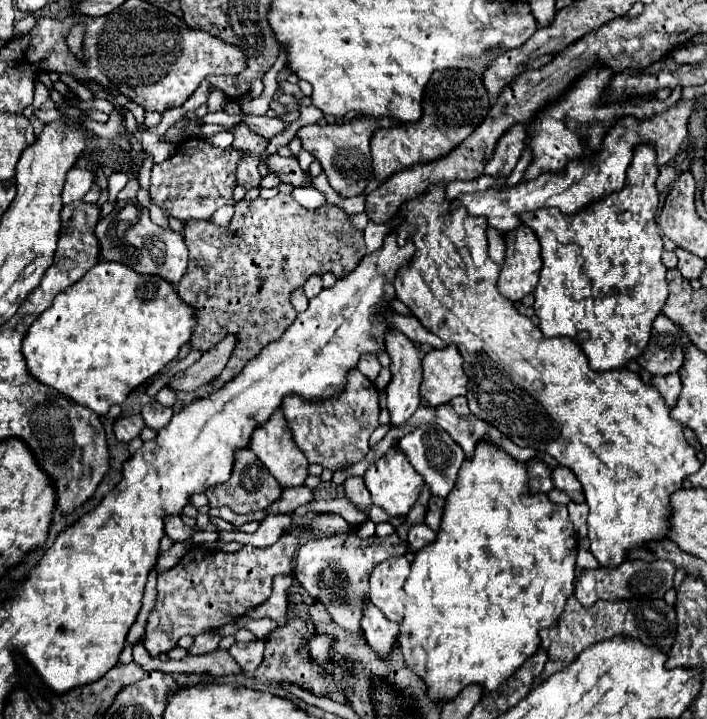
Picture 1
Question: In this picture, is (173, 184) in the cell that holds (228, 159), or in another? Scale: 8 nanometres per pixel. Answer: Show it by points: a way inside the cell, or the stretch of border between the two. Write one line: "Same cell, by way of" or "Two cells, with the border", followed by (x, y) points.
Same cell, by way of (199, 176)

